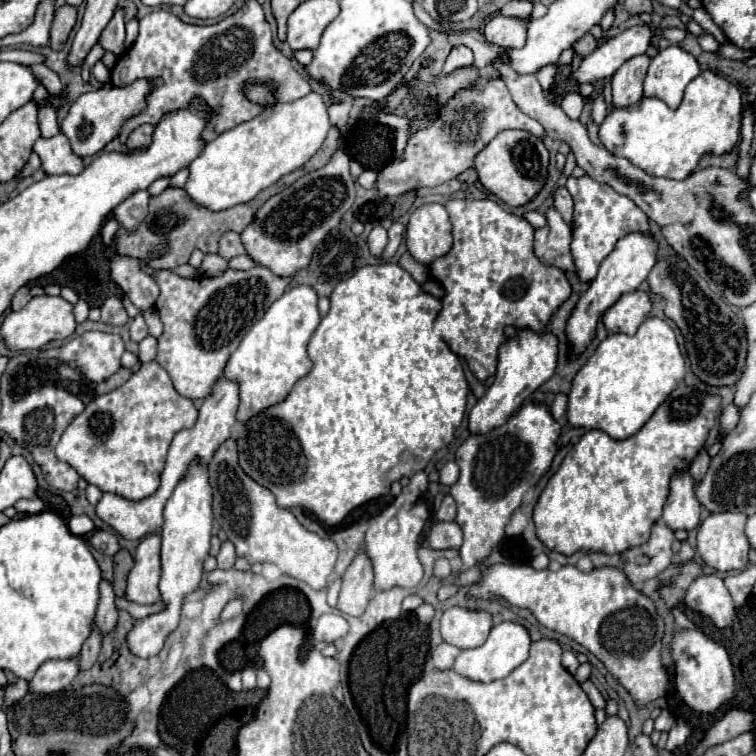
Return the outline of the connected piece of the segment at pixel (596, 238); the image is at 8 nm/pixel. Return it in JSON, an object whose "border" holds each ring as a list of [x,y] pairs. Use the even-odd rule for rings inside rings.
{"border":[[[568,176],[566,188],[574,200],[572,260],[576,264],[576,276],[582,282],[590,282],[596,276],[600,262],[608,256],[608,252],[612,252],[620,236],[626,236],[630,232],[646,232],[650,230],[650,224],[646,214],[628,196],[618,194],[608,184],[600,184],[590,176]]]}

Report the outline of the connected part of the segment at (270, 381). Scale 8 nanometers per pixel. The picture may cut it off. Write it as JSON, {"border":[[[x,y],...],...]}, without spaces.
{"border":[[[312,286],[288,288],[244,336],[236,352],[230,356],[224,376],[240,384],[240,408],[238,420],[246,422],[260,410],[282,402],[292,390],[294,382],[306,376],[312,368],[312,360],[306,354],[306,346],[316,326],[320,324],[318,294]]]}

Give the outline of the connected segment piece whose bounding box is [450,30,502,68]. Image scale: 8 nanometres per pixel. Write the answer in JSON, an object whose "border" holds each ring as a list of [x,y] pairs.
{"border":[[[470,30],[470,32],[462,32],[462,34],[450,34],[450,42],[454,46],[458,46],[458,44],[468,46],[474,52],[478,68],[484,68],[492,58],[496,58],[496,54],[502,52],[500,46],[490,44],[478,30]]]}

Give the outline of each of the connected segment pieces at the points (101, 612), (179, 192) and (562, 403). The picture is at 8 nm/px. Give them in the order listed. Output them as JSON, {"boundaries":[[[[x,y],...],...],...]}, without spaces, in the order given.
{"boundaries":[[[[102,580],[100,584],[100,602],[98,602],[98,612],[96,612],[96,628],[100,630],[102,636],[108,636],[116,628],[118,620],[118,608],[114,606],[114,592],[112,584]]],[[[330,128],[330,130],[328,130],[328,136],[326,136],[326,140],[324,140],[324,144],[322,144],[322,148],[320,148],[320,152],[316,152],[316,156],[312,156],[312,160],[308,160],[302,168],[298,168],[298,170],[294,170],[292,174],[280,178],[276,184],[272,184],[270,188],[262,190],[254,200],[250,200],[250,202],[246,202],[246,204],[232,206],[232,208],[222,210],[222,212],[210,212],[210,210],[206,210],[206,208],[198,208],[198,206],[186,196],[186,192],[184,192],[182,188],[166,188],[160,196],[150,198],[148,216],[140,222],[140,226],[138,226],[136,230],[130,232],[130,230],[124,230],[124,228],[122,228],[122,230],[116,234],[114,250],[116,250],[116,254],[120,254],[120,256],[144,258],[144,260],[148,260],[150,250],[152,250],[156,244],[166,242],[166,244],[168,244],[168,254],[160,258],[160,266],[156,266],[156,258],[154,258],[154,260],[148,260],[148,262],[150,262],[150,266],[154,266],[154,268],[170,268],[170,270],[174,270],[174,268],[186,264],[188,258],[190,258],[190,252],[192,252],[194,248],[202,250],[204,254],[206,254],[206,252],[218,252],[218,238],[220,238],[224,232],[228,232],[228,230],[242,232],[242,230],[254,220],[256,210],[258,210],[270,196],[282,192],[286,186],[290,186],[292,182],[296,182],[300,176],[304,176],[304,174],[308,174],[308,172],[312,172],[312,170],[322,168],[322,166],[330,160],[330,156],[340,148],[340,144],[342,144],[340,130],[338,130],[338,128]]],[[[556,394],[554,402],[552,402],[552,416],[556,420],[562,420],[564,414],[566,414],[566,402],[568,402],[568,396],[566,394]]]]}

